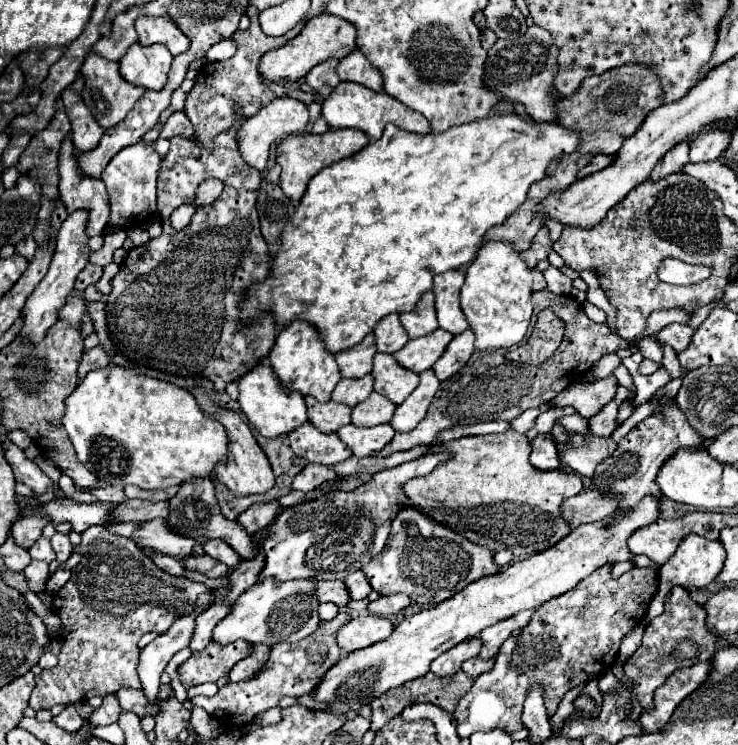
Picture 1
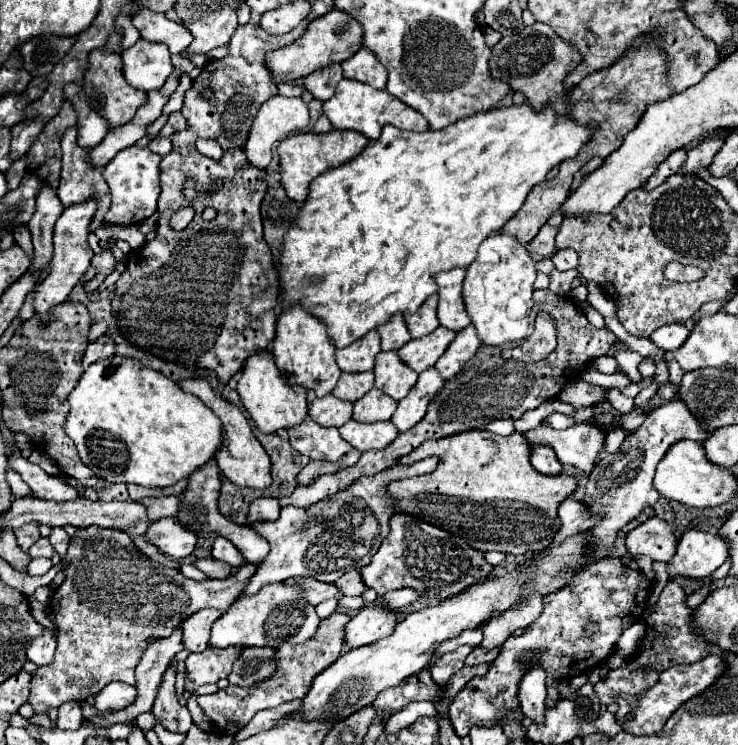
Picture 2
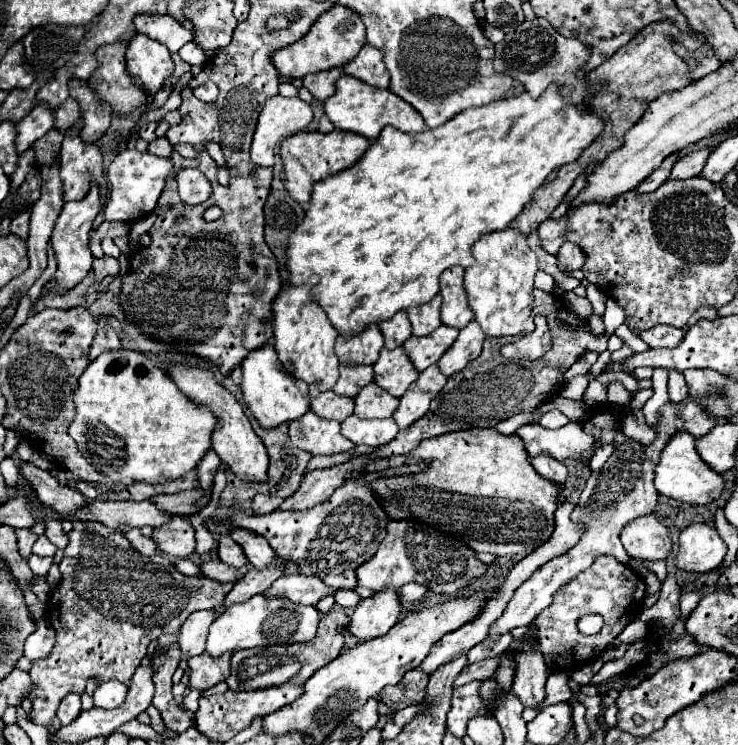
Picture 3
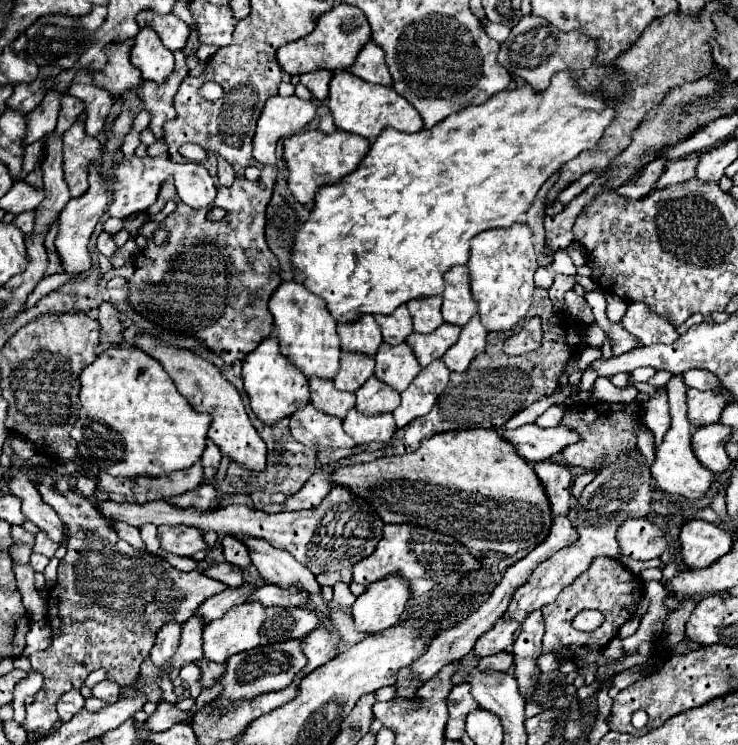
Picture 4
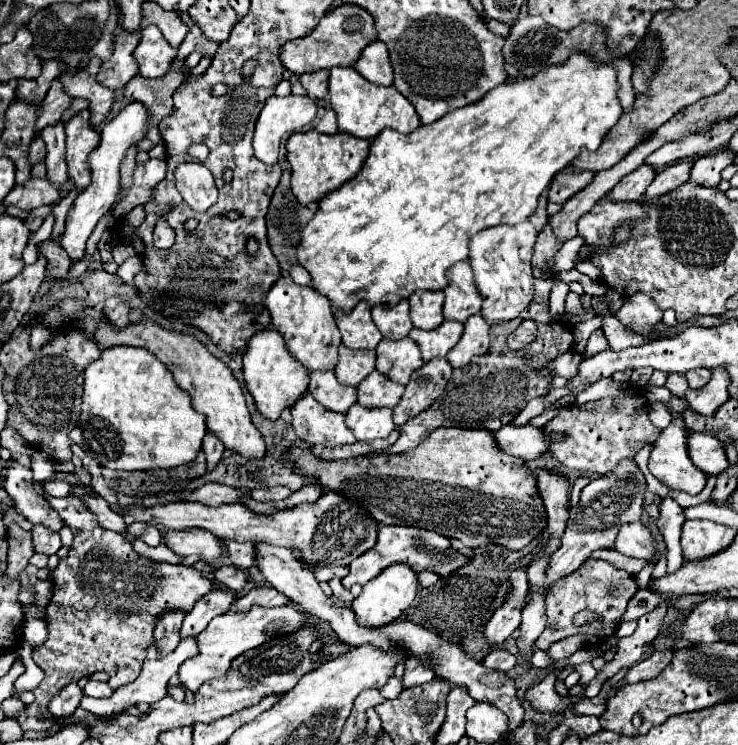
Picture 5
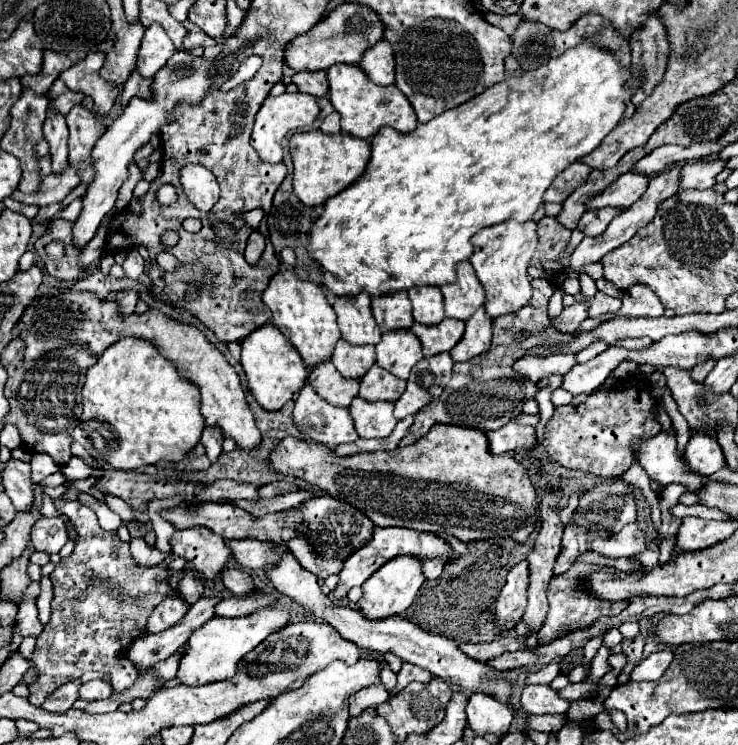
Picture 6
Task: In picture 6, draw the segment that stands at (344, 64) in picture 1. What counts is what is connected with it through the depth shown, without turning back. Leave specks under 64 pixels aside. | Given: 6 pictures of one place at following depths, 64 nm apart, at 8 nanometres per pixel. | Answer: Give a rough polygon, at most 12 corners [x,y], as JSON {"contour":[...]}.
{"contour":[[386,40],[366,50],[360,68],[380,86],[394,84]]}

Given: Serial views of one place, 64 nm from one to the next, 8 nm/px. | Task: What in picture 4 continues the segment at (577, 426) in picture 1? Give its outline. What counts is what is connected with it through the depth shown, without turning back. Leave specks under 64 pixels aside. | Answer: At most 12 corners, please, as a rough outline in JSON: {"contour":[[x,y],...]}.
{"contour":[[550,406],[534,424],[542,428],[558,426],[564,408]]}

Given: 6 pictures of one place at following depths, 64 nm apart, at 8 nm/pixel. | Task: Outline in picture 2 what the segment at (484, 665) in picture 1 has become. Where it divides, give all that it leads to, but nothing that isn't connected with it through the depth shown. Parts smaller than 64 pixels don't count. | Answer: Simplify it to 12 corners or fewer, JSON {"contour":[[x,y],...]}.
{"contour":[[476,646],[466,658],[466,666],[492,662],[500,654],[500,646],[486,650]]}

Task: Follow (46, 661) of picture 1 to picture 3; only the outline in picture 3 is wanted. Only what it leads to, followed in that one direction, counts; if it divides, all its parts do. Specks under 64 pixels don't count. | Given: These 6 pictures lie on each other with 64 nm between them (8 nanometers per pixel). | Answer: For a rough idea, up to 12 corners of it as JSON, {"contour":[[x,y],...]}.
{"contour":[[36,622],[36,632],[26,640],[24,656],[42,658],[54,646],[52,624]]}

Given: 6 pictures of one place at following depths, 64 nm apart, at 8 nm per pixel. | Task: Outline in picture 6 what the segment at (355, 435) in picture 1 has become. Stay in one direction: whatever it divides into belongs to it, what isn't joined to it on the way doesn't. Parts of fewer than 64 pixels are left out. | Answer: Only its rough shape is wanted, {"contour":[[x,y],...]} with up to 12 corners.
{"contour":[[358,396],[350,414],[360,438],[386,438],[396,426],[394,404]]}

